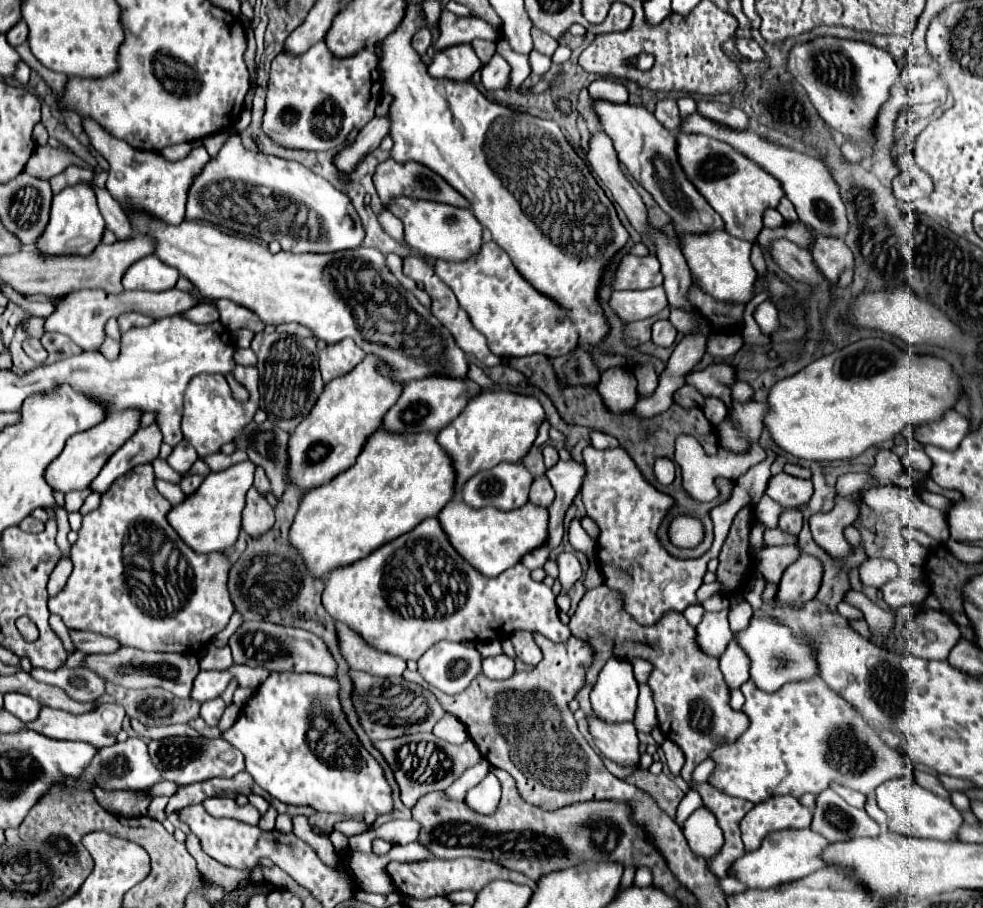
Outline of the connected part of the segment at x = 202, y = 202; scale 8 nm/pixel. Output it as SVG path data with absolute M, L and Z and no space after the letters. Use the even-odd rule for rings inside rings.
M230 133L230 137L224 141L224 147L218 153L218 157L208 161L202 175L190 187L186 217L188 219L210 221L218 227L232 229L232 231L238 231L238 233L246 233L246 235L252 235L256 239L264 239L266 243L278 241L284 251L292 251L292 253L302 253L302 251L334 253L334 251L354 249L364 239L364 229L362 229L360 217L354 211L350 199L342 191L334 189L328 181L314 175L310 169L306 169L304 165L300 165L296 161L286 161L286 159L280 159L280 157L274 157L274 155L264 155L264 153L246 149L240 143L238 133ZM236 187L246 189L248 191L246 197L252 197L252 193L256 193L256 195L276 195L278 199L286 197L290 201L306 205L310 211L316 213L316 217L320 217L322 235L316 237L316 239L280 237L280 209L278 207L260 207L258 203L256 203L256 207L252 207L252 203L250 203L250 209L238 207L236 199L234 199L234 193L232 193L232 191L236 191Z

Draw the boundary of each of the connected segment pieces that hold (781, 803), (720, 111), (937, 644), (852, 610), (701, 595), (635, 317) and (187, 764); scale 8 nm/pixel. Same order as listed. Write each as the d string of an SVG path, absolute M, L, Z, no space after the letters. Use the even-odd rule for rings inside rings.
M776 795L754 805L742 819L742 841L746 851L760 847L762 839L780 829L806 829L810 827L812 811L802 807L792 795Z
M700 99L696 105L698 111L708 119L714 119L730 129L748 129L748 115L738 107L716 103L716 101L704 101L704 99Z
M924 609L910 627L904 627L900 623L896 623L896 635L900 639L906 641L906 651L912 655L928 659L928 660L946 660L950 653L950 649L958 643L960 639L960 631L958 627L950 621L950 617L942 611L932 611L932 609Z
M842 601L842 603L838 605L838 613L840 613L842 617L846 617L848 621L854 621L854 619L862 619L862 617L864 617L860 609L856 609L854 605L850 605L850 603L846 603L846 601Z
M717 580L709 584L703 583L696 593L698 601L703 603L705 600L710 598L711 595L717 593L721 586L722 585Z
M662 287L644 291L616 291L610 297L610 307L622 319L622 323L648 319L668 307L668 299Z
M168 737L148 743L152 763L160 769L166 781L176 781L178 785L190 785L196 781L206 781L212 777L234 777L244 771L244 755L228 745L224 739L190 739L190 737Z

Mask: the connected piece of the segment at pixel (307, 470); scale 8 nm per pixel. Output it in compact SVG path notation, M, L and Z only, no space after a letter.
M366 355L348 375L326 383L316 407L312 407L290 437L288 481L306 493L352 467L368 437L382 425L386 411L398 401L400 391L400 383L392 383L388 375L376 371L376 359L372 355Z

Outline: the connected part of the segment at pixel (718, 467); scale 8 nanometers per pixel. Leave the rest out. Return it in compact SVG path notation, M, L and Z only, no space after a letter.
M680 435L675 442L674 463L680 467L682 489L696 501L708 501L708 479L724 477L724 479L736 481L740 475L744 475L744 471L762 463L764 459L766 459L766 453L762 451L762 447L758 443L754 443L750 447L750 451L744 453L744 455L732 455L732 453L728 453L720 447L718 453L713 457L707 456L697 439L691 435Z

